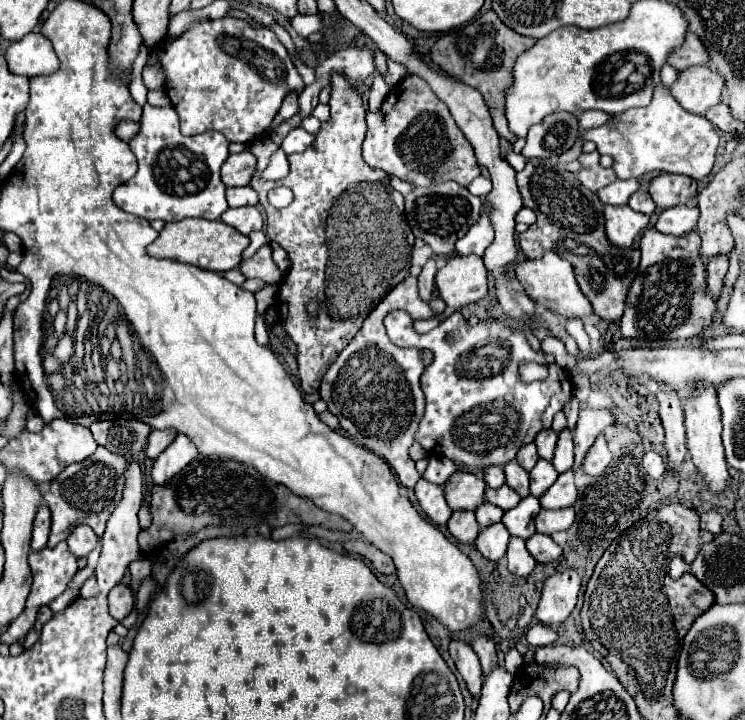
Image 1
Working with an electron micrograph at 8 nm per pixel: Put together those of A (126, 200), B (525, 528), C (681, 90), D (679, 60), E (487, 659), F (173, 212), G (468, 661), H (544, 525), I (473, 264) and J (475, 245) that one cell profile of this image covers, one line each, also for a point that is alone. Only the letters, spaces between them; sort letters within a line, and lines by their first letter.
A F
B
C
D
E
G
H
I
J

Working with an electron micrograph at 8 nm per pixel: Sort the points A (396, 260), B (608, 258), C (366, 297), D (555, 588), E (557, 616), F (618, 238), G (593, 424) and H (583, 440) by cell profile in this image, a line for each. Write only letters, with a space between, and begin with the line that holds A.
A C
B
D E
F
G H

